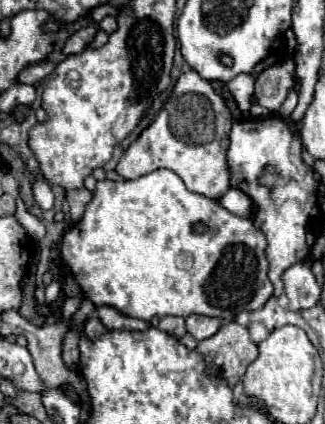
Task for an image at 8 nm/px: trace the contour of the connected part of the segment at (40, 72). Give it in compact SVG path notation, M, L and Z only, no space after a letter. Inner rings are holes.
M48 62L48 64L38 64L38 66L32 66L32 68L24 68L24 70L18 74L16 82L20 82L20 84L36 84L36 82L40 82L46 74L50 74L52 68L54 68L52 62Z

